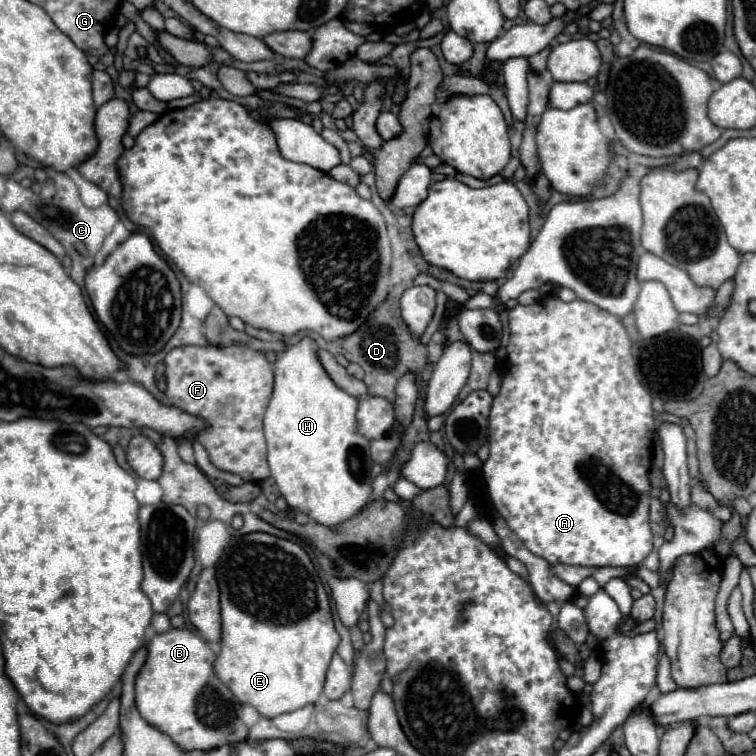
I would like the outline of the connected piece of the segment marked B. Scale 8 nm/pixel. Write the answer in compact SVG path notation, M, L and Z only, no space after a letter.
M171 628L165 634L155 634L153 640L147 644L149 656L143 664L137 682L135 682L135 702L139 714L157 730L171 736L171 740L183 750L213 750L219 746L235 746L245 742L249 736L249 728L239 720L239 700L231 694L231 690L217 678L213 670L215 652L209 644L191 630L185 628Z

